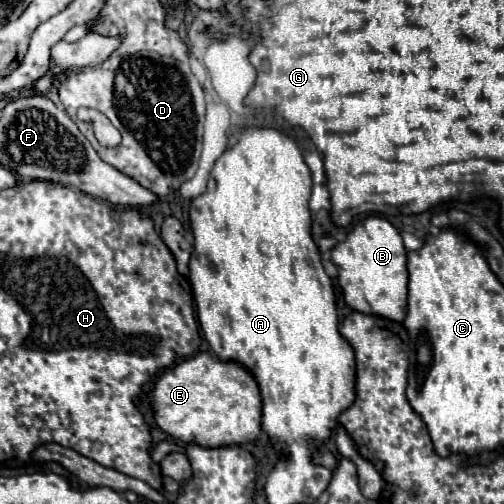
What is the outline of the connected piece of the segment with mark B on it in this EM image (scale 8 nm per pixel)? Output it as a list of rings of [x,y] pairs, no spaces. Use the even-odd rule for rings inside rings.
[[[368,216],[356,224],[348,238],[332,250],[332,262],[338,266],[338,282],[350,308],[362,314],[374,314],[394,322],[404,322],[408,300],[406,248],[400,232],[380,216]]]

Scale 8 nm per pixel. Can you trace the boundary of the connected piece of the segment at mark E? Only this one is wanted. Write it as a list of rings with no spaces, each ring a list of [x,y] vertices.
[[[200,352],[164,372],[148,396],[160,430],[184,444],[198,444],[204,448],[236,446],[260,434],[262,400],[258,384],[250,372],[236,362],[222,364],[210,354]]]

